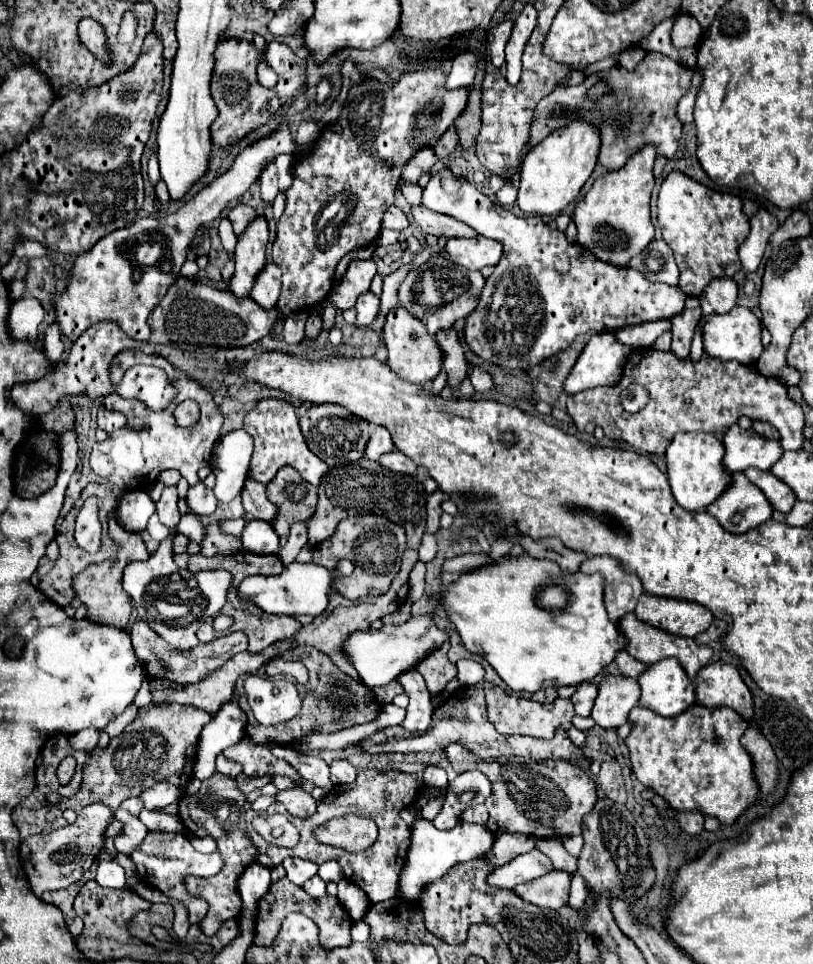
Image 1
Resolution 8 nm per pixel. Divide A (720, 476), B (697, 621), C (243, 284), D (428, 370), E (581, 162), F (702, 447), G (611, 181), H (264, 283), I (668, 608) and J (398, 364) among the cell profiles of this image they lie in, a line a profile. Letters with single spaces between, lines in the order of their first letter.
A F
B I
C
D J
E
G
H

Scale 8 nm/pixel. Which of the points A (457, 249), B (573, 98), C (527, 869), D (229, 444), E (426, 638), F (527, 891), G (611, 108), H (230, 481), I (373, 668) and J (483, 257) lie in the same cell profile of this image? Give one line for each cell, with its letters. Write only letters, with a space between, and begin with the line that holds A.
A J
B G
C
D H
E I
F

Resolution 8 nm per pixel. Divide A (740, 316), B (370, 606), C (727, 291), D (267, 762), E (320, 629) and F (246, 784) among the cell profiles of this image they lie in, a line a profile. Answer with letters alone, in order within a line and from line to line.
A
B E
C
D
F

